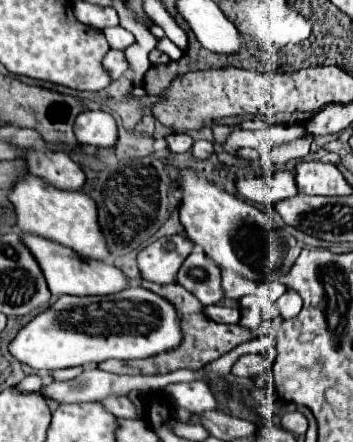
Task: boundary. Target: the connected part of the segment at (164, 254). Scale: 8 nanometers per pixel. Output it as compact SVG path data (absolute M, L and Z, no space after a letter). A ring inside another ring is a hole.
M176 234L158 238L156 242L148 244L144 250L138 252L136 262L144 280L156 284L172 284L176 282L178 270L190 252L192 242Z

